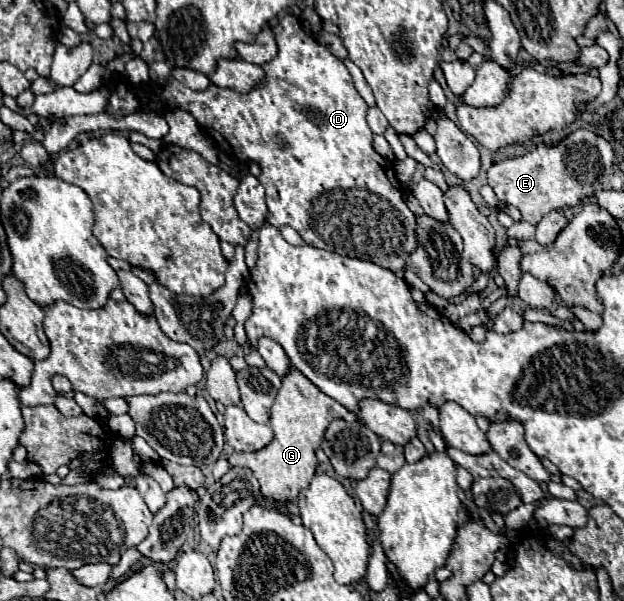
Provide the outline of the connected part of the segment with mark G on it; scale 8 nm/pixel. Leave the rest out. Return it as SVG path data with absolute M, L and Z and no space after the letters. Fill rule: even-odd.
M290 368L290 374L282 378L282 388L278 390L276 402L272 406L270 424L274 428L274 440L258 452L232 452L228 462L230 466L252 470L260 482L260 492L264 498L272 498L282 504L294 502L298 500L300 490L304 490L314 478L318 468L314 452L320 448L328 424L336 418L346 422L360 420L358 414L348 412L342 404L334 402L334 398L322 394L322 390L318 390L312 382L306 382L298 370Z

